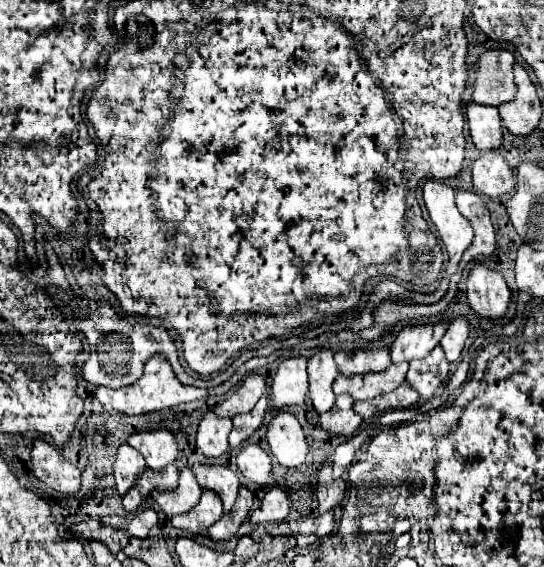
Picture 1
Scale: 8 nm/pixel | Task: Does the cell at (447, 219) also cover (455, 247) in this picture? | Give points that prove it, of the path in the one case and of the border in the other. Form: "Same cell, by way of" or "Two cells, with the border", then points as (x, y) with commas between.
Same cell, by way of (454, 232)

